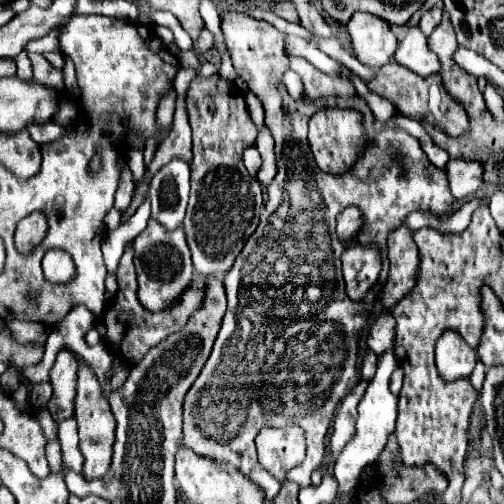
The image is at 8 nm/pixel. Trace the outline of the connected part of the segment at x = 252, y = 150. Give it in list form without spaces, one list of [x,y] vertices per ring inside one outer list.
[[[251,145],[251,147],[245,149],[243,161],[245,161],[247,171],[249,171],[251,175],[257,175],[257,171],[259,171],[259,167],[261,167],[261,155],[259,155],[259,151],[257,151],[255,145]]]

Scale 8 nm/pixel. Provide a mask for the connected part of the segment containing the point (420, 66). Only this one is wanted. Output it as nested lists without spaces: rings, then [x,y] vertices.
[[[411,27],[407,31],[405,39],[395,51],[395,61],[423,77],[441,71],[441,61],[437,55],[433,55],[433,51],[429,51],[427,35],[419,27]]]

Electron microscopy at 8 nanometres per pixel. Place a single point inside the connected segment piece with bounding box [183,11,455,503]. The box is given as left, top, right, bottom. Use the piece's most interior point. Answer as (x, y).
(266, 368)

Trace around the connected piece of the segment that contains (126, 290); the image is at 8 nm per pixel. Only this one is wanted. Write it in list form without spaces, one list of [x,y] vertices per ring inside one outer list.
[[[127,245],[125,247],[125,259],[121,265],[119,261],[119,269],[117,269],[117,285],[119,291],[113,297],[109,309],[103,313],[103,325],[105,325],[105,345],[107,349],[115,355],[121,357],[129,367],[135,367],[135,363],[139,363],[145,357],[145,351],[149,351],[149,347],[155,347],[157,343],[161,343],[161,339],[167,339],[175,329],[181,331],[181,327],[185,327],[191,311],[197,311],[197,307],[201,307],[203,297],[205,297],[205,279],[197,279],[191,281],[191,285],[181,293],[181,297],[177,297],[177,305],[159,313],[151,313],[145,307],[141,307],[141,301],[137,299],[137,273],[133,267],[133,247]]]

